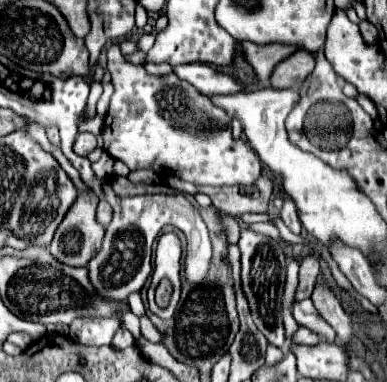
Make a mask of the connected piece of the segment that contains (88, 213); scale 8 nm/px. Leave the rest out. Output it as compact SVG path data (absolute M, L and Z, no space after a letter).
M83 190L79 192L77 202L73 202L73 206L69 208L65 222L61 222L61 226L57 228L57 234L53 236L49 250L59 262L65 262L69 266L87 266L91 256L101 248L103 234L105 234L105 226L97 222L97 196Z

